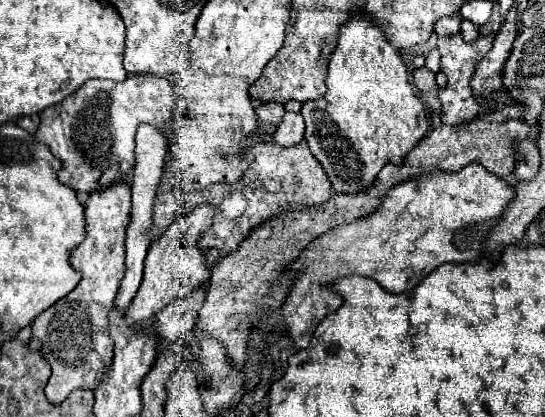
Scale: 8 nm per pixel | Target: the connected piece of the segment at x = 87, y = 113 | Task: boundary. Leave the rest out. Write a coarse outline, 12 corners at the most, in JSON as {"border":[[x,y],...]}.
{"border":[[89,79],[39,113],[57,179],[85,193],[135,167],[141,123],[165,129],[171,81]]}

